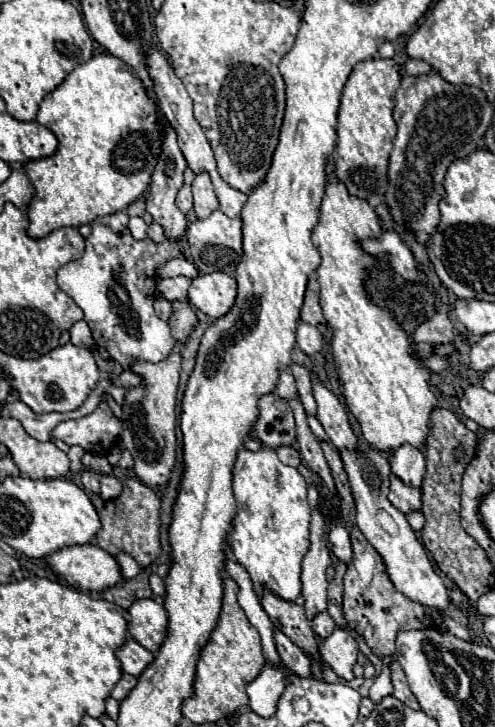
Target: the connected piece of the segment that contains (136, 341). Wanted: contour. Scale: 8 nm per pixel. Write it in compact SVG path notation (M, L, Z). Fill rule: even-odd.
M92 222L92 232L86 238L82 258L72 260L58 270L56 282L60 290L82 308L96 346L104 348L112 360L122 364L124 370L130 370L134 360L146 360L152 364L162 362L170 356L170 348L174 348L170 326L156 316L154 300L156 286L162 280L158 268L180 256L182 252L172 238L162 242L152 242L150 238L134 240L130 228L114 232L110 226Z

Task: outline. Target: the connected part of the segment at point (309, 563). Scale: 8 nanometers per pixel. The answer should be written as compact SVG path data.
M318 510L312 512L312 522L310 522L310 550L304 556L302 562L302 596L306 600L304 610L306 618L312 620L318 612L326 610L326 568L330 566L330 552L328 552L328 540L324 534L324 520Z

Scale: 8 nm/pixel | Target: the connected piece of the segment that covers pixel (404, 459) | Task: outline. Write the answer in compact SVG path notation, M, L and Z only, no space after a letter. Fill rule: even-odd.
M408 444L400 446L394 452L390 466L392 466L392 474L398 476L404 484L410 484L410 488L420 488L422 476L426 472L426 458L420 450Z

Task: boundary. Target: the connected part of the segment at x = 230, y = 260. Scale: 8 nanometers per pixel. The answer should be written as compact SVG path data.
M214 210L206 220L194 220L188 224L186 242L186 254L198 272L224 272L228 276L234 276L236 266L242 260L242 220L228 218L220 210Z

